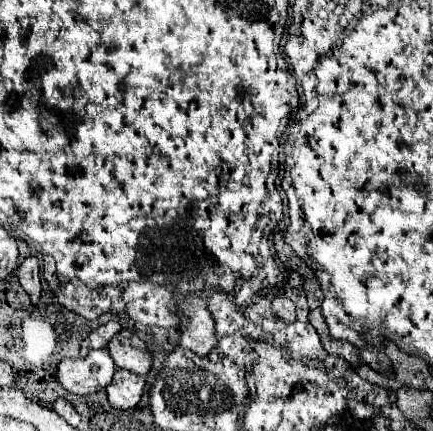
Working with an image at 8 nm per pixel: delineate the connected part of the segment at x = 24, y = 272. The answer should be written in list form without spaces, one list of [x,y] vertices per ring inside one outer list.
[[[27,257],[17,269],[17,277],[19,277],[19,283],[23,285],[23,289],[27,291],[27,295],[31,297],[31,303],[37,305],[37,301],[41,297],[41,279],[39,279],[37,257]]]

